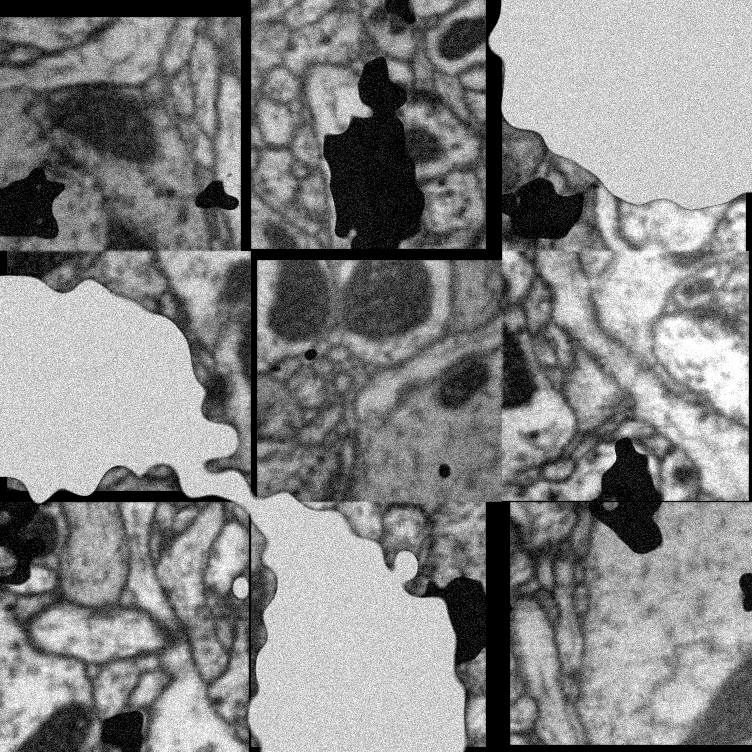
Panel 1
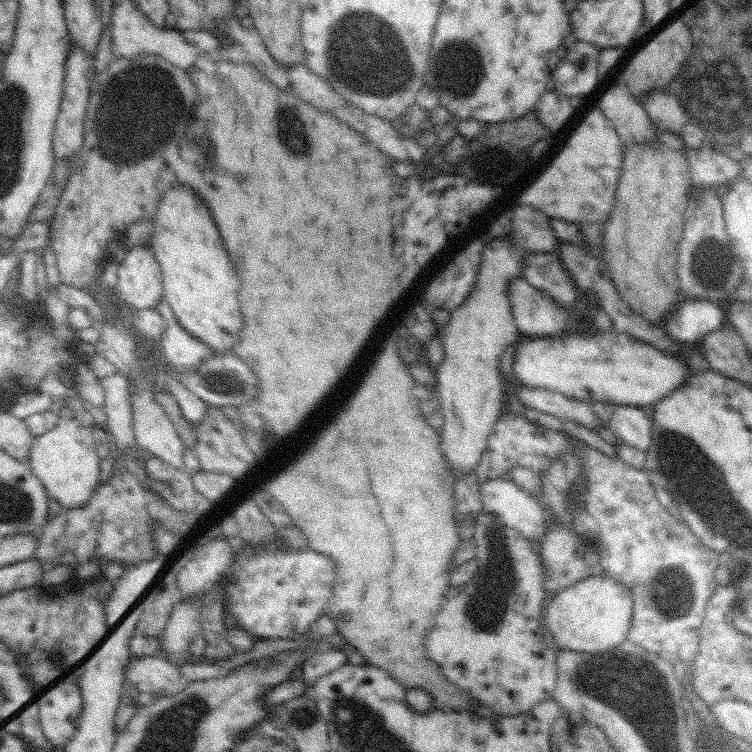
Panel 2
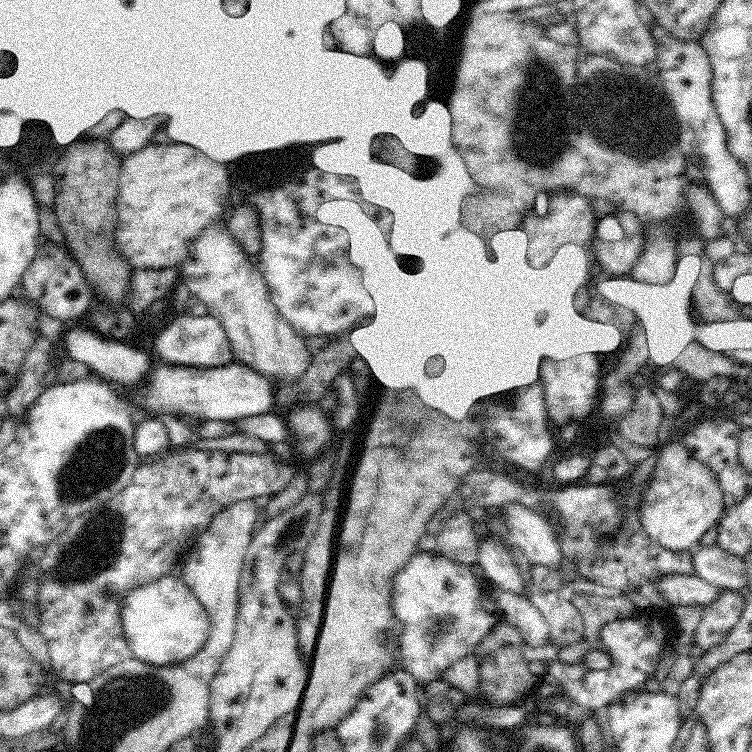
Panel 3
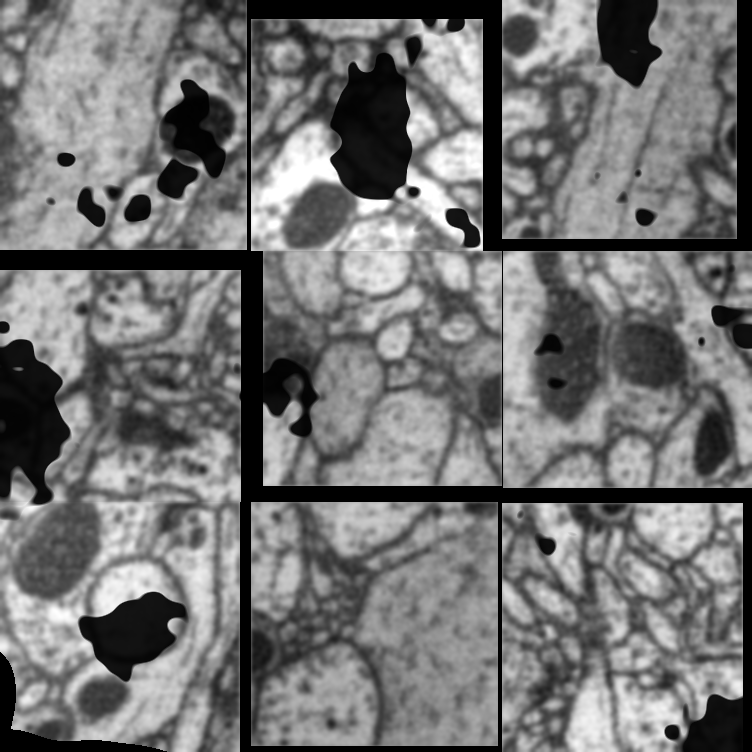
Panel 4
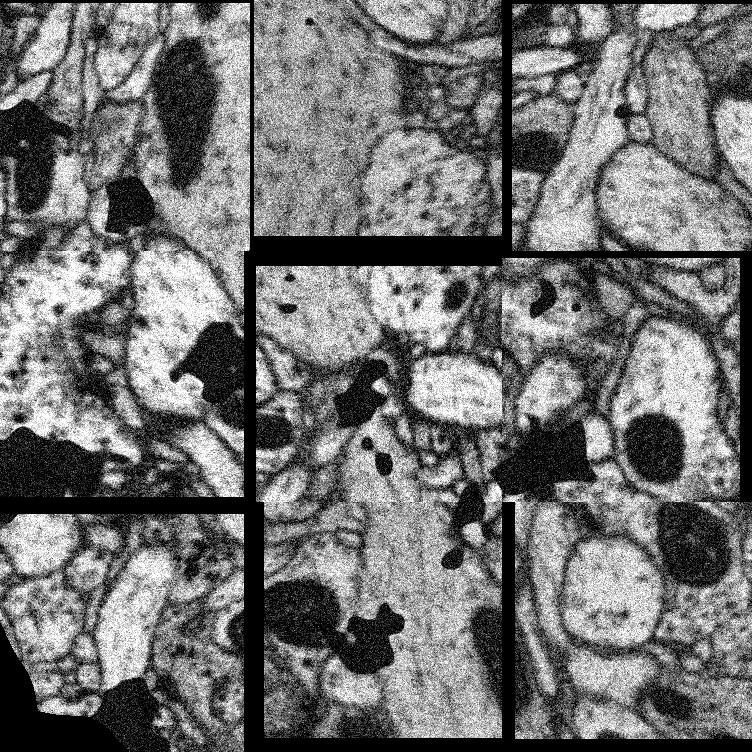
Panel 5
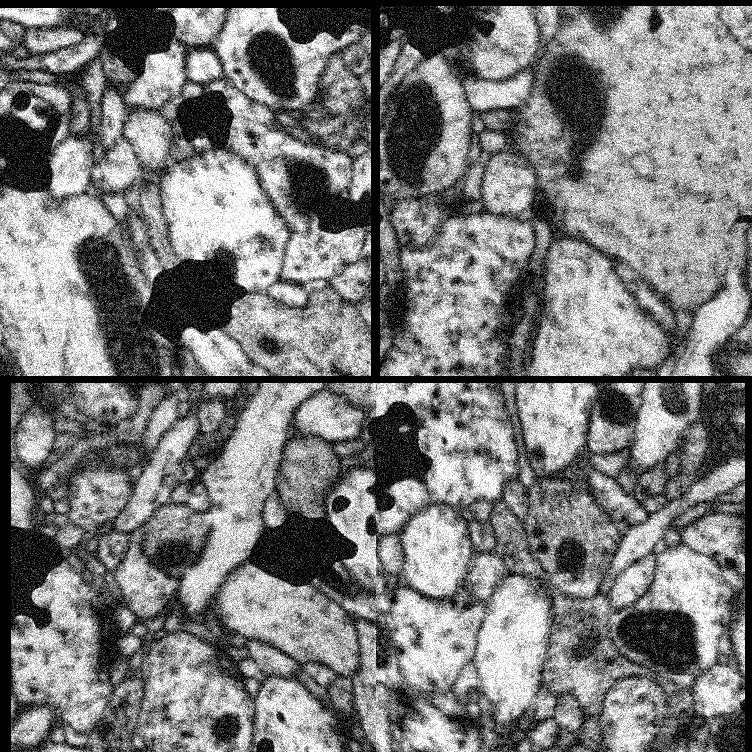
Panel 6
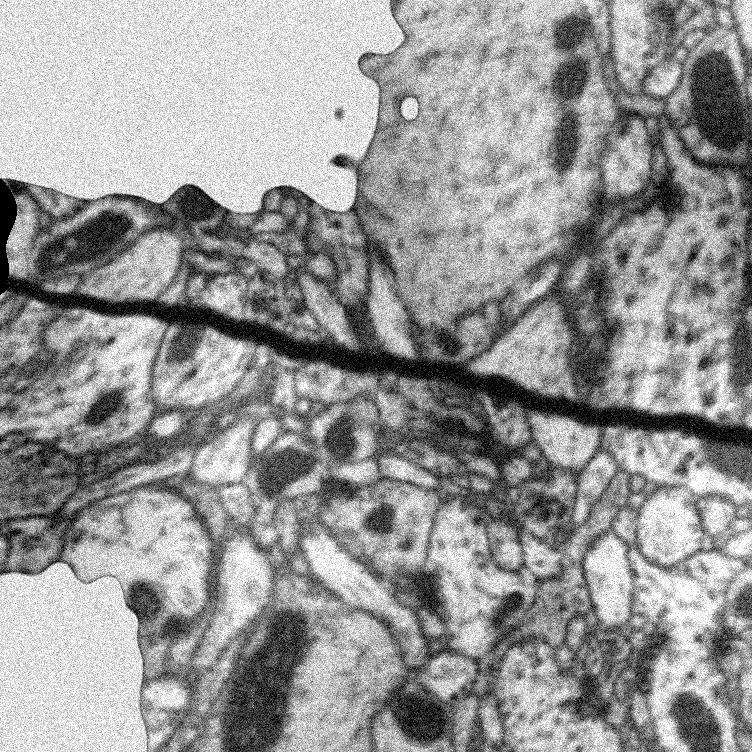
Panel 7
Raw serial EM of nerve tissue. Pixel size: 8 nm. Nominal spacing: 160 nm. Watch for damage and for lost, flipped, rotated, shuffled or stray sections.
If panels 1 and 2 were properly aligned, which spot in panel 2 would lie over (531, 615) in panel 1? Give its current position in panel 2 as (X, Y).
(466, 351)

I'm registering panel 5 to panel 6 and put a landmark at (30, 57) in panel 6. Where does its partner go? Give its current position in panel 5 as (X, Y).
(427, 452)

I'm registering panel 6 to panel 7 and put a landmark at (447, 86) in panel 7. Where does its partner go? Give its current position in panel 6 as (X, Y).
(695, 100)

